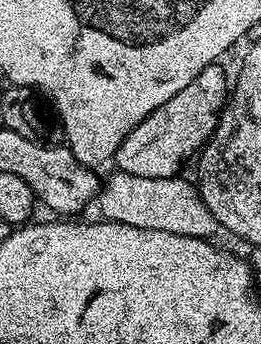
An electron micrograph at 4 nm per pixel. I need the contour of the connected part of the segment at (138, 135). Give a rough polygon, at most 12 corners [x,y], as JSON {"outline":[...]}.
{"outline":[[221,62],[160,105],[112,160],[175,178],[226,108]]}

